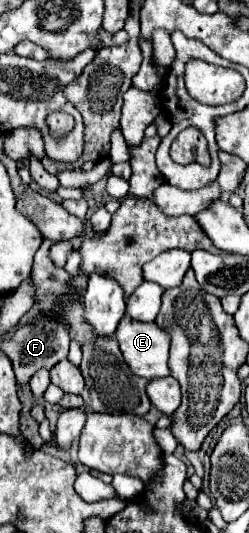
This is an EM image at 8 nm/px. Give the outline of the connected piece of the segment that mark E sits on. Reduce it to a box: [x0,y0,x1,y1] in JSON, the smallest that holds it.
[114,316,168,380]

